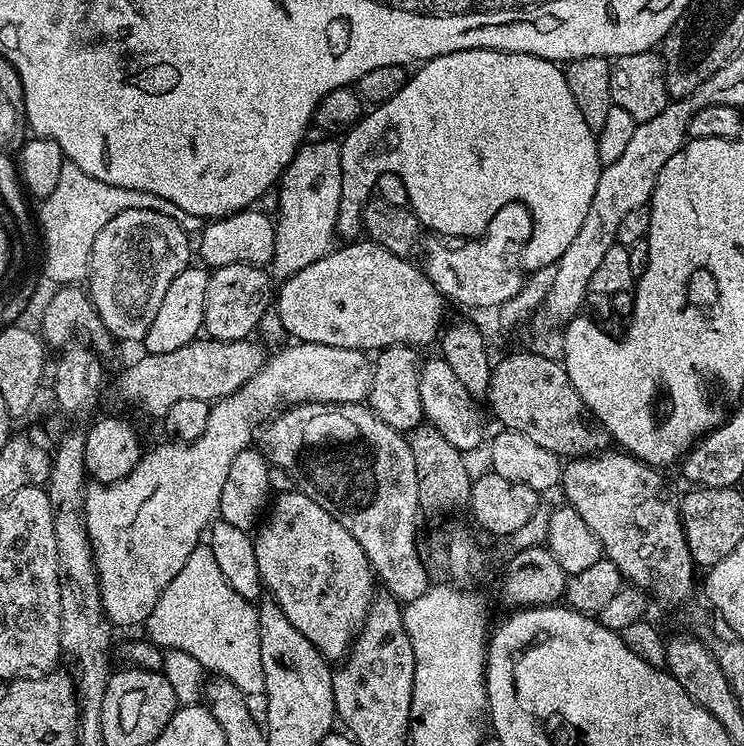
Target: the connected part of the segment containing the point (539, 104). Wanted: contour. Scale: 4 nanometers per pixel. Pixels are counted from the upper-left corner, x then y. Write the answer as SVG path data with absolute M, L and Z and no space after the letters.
M471 48L461 52L451 52L445 56L435 56L432 60L425 60L409 75L407 82L385 104L377 104L367 114L361 116L357 124L343 133L344 140L339 141L341 152L342 196L344 197L344 212L352 216L352 224L339 223L337 235L346 242L352 242L361 237L363 233L364 205L363 199L356 200L356 152L368 152L368 161L364 168L371 174L393 172L406 182L406 194L411 211L419 218L421 225L428 228L432 234L439 234L444 238L460 236L459 238L476 238L488 231L488 224L507 204L525 204L532 214L532 233L519 253L521 265L528 268L551 269L566 254L566 246L574 242L578 230L582 230L582 221L586 218L586 210L590 210L590 202L594 198L594 186L598 186L600 169L602 167L596 149L596 133L586 126L582 118L582 110L578 110L578 102L574 102L574 94L566 86L564 68L557 61L526 56L523 54L497 54L489 48Z

